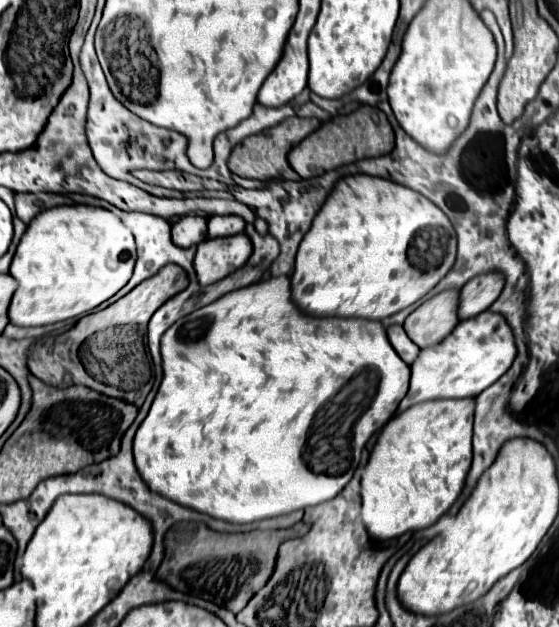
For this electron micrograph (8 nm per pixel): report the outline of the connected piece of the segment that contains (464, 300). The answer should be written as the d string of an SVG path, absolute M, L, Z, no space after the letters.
M497 272L475 276L473 282L467 282L459 292L459 308L457 308L459 320L469 320L485 312L499 298L501 286L503 278Z

